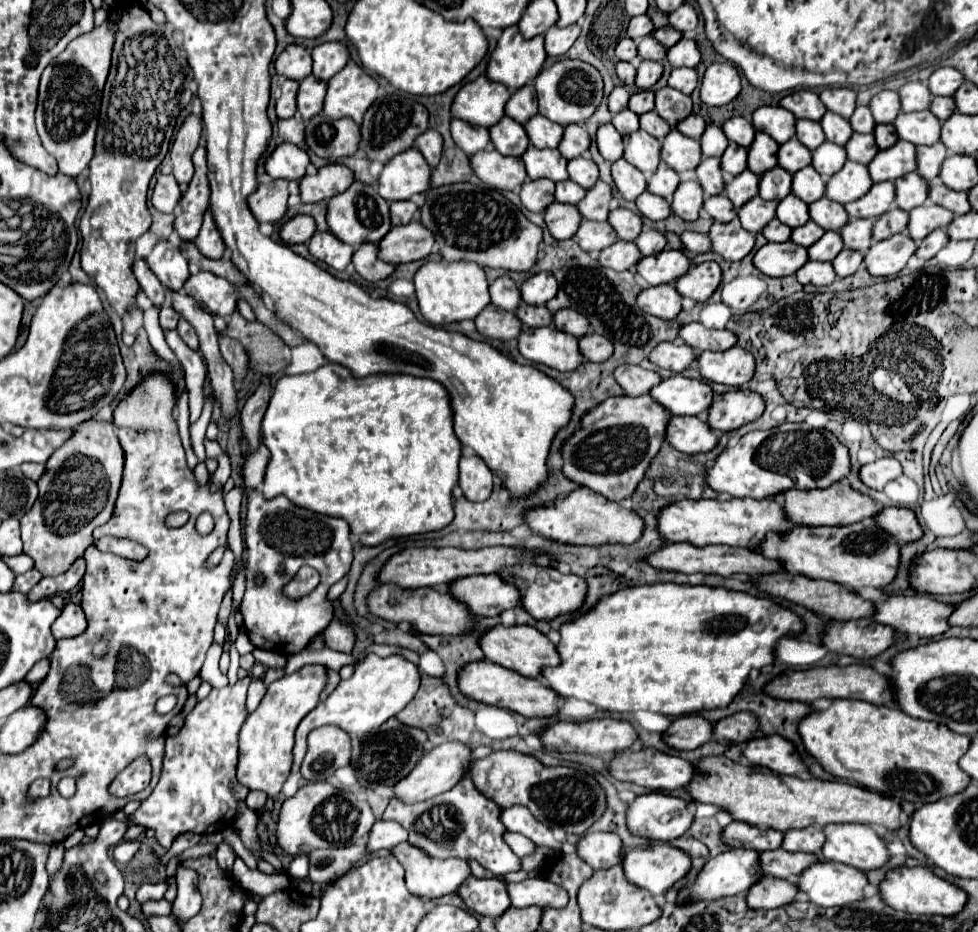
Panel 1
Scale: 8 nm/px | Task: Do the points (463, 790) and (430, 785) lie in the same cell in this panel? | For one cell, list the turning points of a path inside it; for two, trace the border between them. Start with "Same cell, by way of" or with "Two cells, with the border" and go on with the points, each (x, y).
Two cells, with the border (409, 803), (424, 802), (429, 798), (443, 794), (443, 792), (453, 788), (459, 780), (465, 777)

